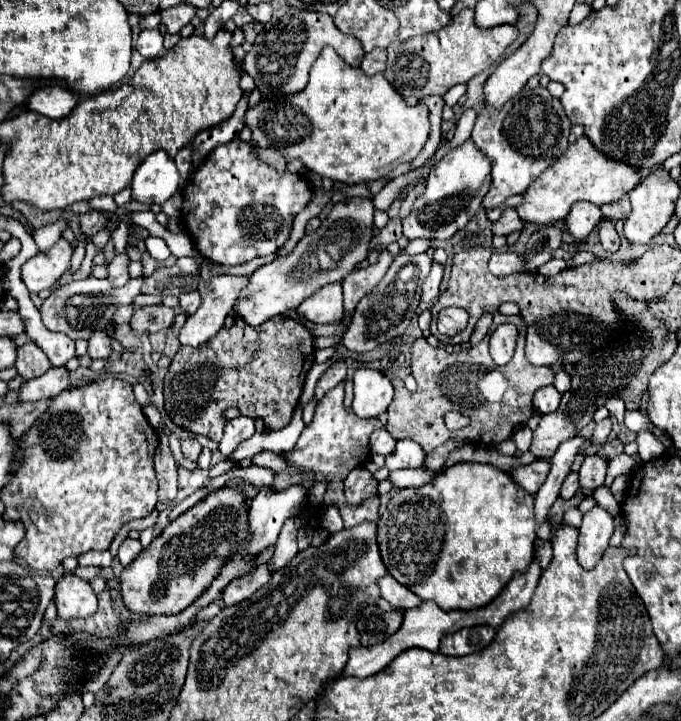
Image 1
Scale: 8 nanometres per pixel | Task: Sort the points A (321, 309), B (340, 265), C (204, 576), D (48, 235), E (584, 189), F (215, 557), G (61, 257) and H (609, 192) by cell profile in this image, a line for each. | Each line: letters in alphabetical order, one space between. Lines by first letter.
A
B
C F
D
E H
G

